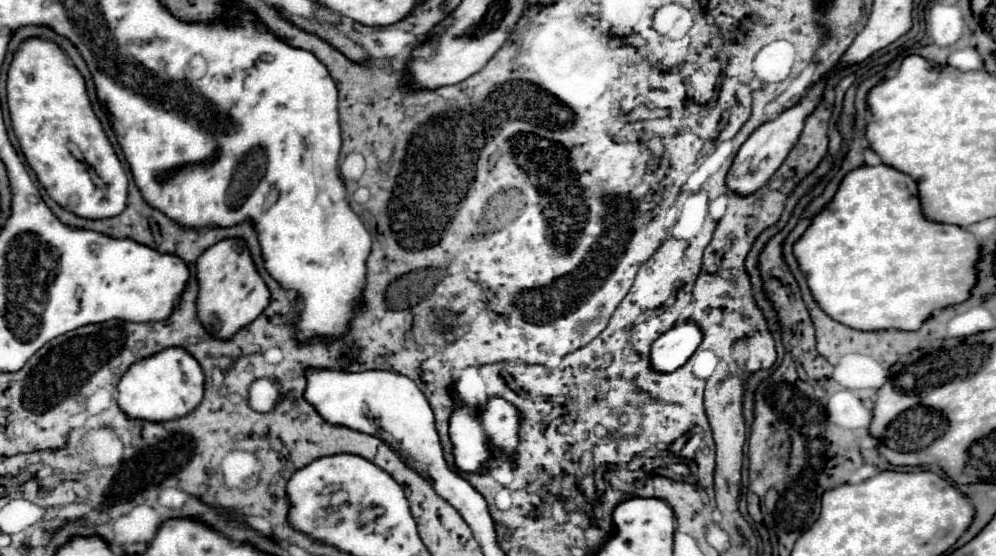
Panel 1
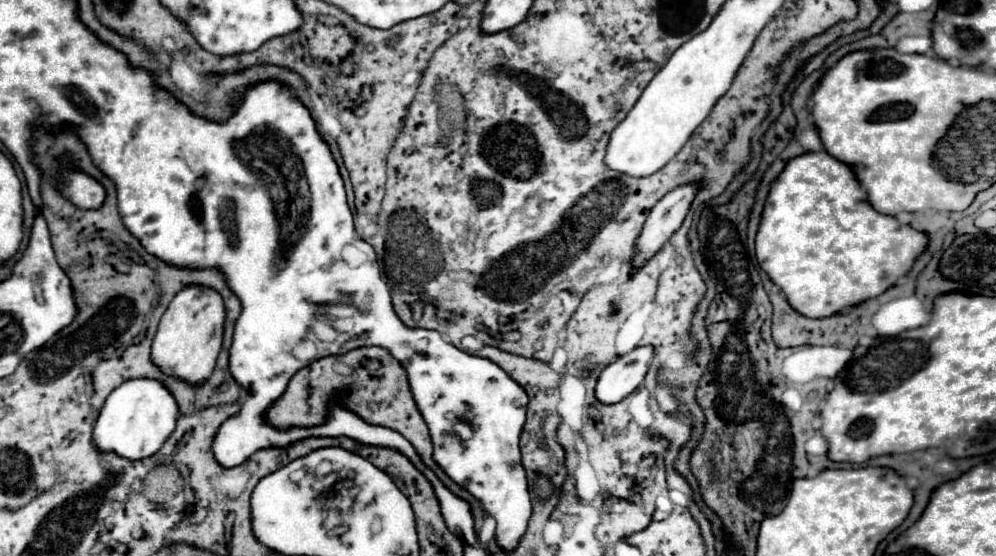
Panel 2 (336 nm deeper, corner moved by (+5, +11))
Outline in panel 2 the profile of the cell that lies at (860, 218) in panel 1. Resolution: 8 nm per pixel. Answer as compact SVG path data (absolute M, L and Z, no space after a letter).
M823 150L791 158L771 182L755 238L759 266L767 272L773 284L781 288L789 306L807 318L833 316L833 312L841 312L843 308L883 294L899 276L909 272L925 246L927 236L923 232L873 210L851 168Z

